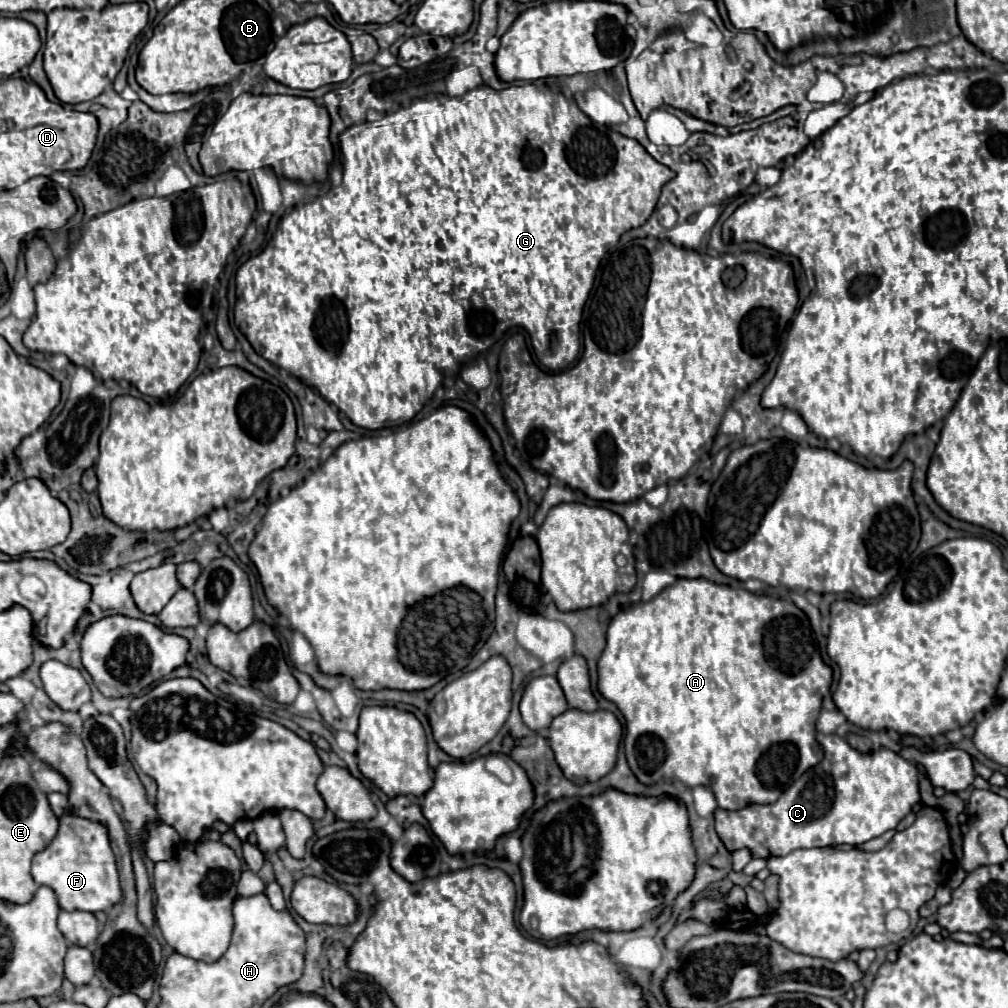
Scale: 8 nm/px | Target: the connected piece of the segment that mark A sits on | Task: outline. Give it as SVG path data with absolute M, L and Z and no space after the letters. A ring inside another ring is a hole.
M676 579L670 587L662 589L650 601L640 601L622 609L608 627L606 647L598 661L598 691L622 711L626 719L624 751L634 775L646 783L654 785L664 779L678 779L688 787L706 785L714 791L718 807L722 809L742 809L750 803L774 803L804 771L822 761L822 747L816 743L816 719L822 707L824 695L830 691L832 669L824 663L818 643L814 639L808 617L794 603L784 599L774 599L768 595L754 595L748 589L732 589L728 585L710 583L708 579ZM778 617L778 645L774 639L772 623Z

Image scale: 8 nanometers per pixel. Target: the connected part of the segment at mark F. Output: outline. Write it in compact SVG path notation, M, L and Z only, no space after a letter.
M66 811L60 817L58 833L50 841L50 845L34 855L32 877L38 885L54 889L58 903L64 911L110 911L122 899L118 871L106 827L90 819L82 819L72 811Z

